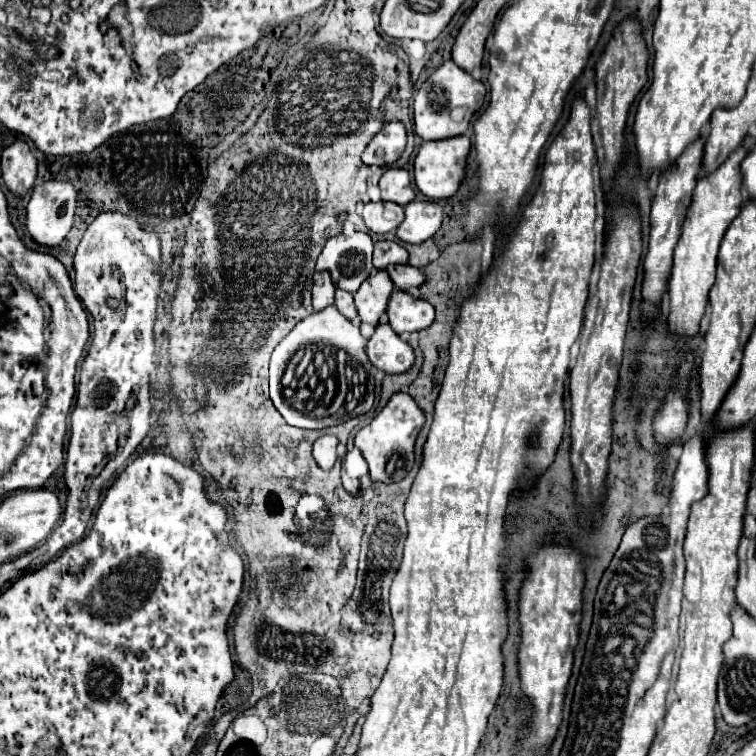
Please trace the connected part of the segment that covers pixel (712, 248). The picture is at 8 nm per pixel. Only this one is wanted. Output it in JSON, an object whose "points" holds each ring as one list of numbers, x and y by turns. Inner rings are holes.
{"points":[[744,139,742,145,734,153,730,153,730,157,714,173,702,173,696,181,692,203,682,225,682,235,674,249,674,267,672,267,672,281,670,281,668,323,672,331,676,331,682,337,692,337,700,329,704,307,708,303,708,291,714,285,716,255,718,255,720,241,726,233,726,227,734,221,736,213,744,203,740,163,748,155,750,145,752,141]]}

